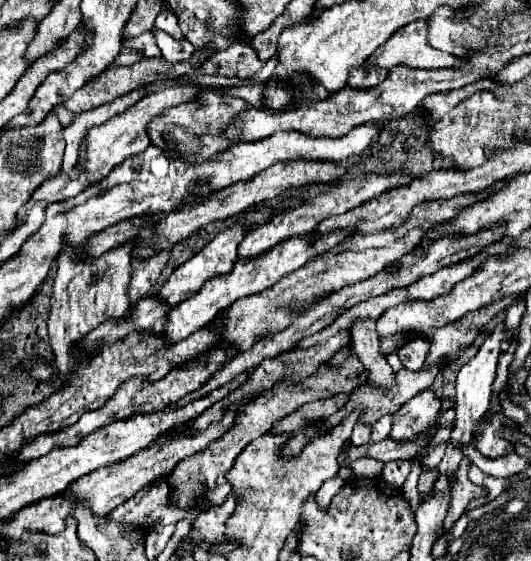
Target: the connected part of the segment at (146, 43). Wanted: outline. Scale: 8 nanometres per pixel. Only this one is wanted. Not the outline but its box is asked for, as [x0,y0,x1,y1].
[124,31,162,57]

